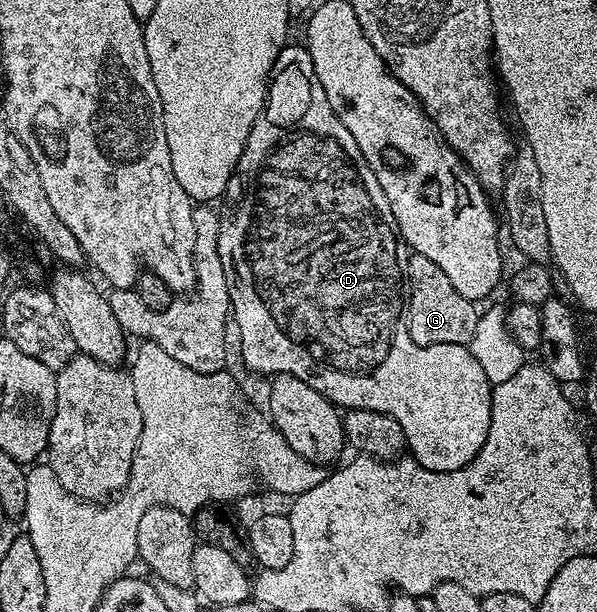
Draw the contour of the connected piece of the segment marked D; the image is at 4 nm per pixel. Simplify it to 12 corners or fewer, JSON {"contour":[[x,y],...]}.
{"contour":[[307,45],[222,195],[240,354],[470,464],[493,385],[414,344],[390,200]]}

